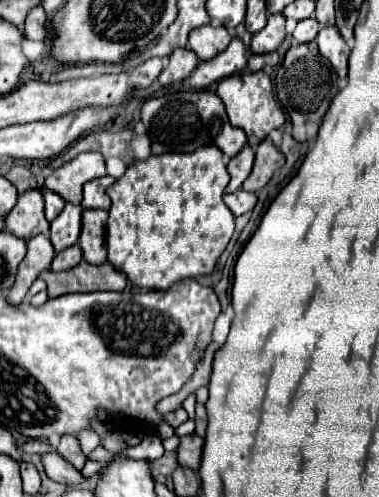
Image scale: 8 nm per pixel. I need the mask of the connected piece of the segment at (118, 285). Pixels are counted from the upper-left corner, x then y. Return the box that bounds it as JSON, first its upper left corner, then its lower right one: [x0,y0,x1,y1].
[40,262,126,298]

